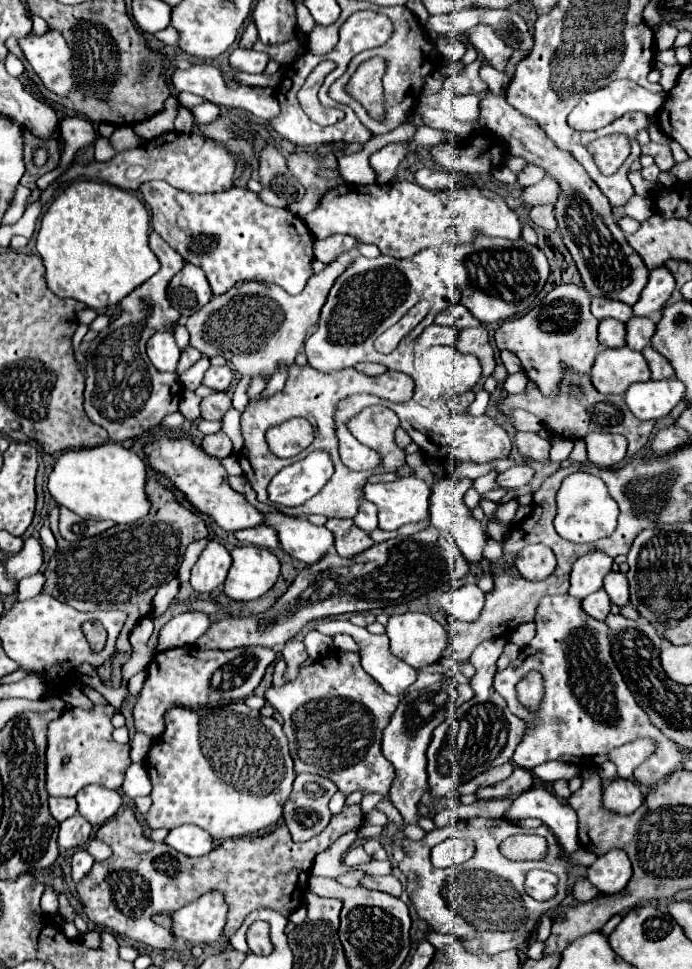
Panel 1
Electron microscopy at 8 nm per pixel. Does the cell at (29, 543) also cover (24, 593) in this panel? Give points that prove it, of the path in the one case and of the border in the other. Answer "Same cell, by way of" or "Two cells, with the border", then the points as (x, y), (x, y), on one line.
Two cells, with the border (17, 583), (20, 580), (26, 578), (26, 576), (33, 576), (36, 575), (38, 572), (41, 572)

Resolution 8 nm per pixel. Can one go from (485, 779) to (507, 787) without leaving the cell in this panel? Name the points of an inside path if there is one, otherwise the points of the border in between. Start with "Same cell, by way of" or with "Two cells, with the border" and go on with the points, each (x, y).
Two cells, with the border (475, 794), (475, 791), (480, 788), (493, 786), (496, 782), (505, 780), (512, 774), (514, 766)

